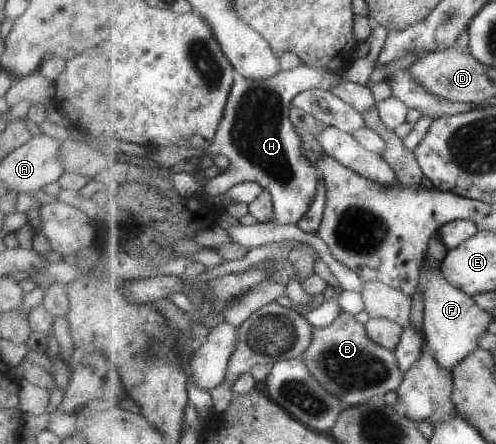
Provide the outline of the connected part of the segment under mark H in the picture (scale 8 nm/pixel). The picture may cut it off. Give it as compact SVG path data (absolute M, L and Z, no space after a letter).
M302 63L297 70L281 71L267 79L237 78L232 90L229 92L227 103L224 107L223 117L219 122L213 143L208 151L213 154L222 154L230 160L228 168L221 175L212 177L206 185L205 194L216 197L229 185L242 182L255 182L269 190L274 197L276 219L271 224L295 225L299 223L305 213L309 211L315 194L316 174L312 168L310 159L304 152L302 137L290 116L295 96L312 88L322 88L328 92L341 85L343 74L331 71L327 68L316 68Z

